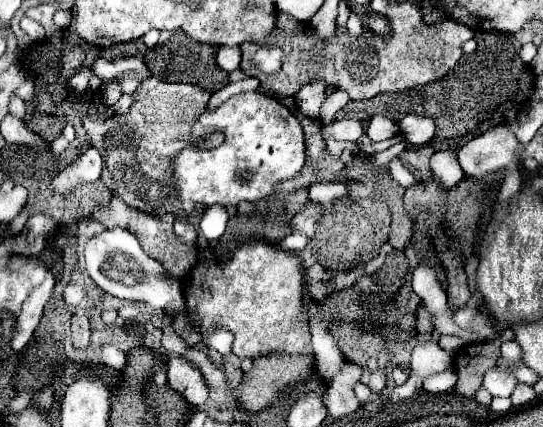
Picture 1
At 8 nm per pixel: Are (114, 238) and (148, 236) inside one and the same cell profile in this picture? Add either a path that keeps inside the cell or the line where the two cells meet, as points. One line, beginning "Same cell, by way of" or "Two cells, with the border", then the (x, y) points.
Two cells, with the border (106, 229), (118, 226), (133, 233), (138, 238), (142, 249), (149, 257), (159, 261), (164, 266), (165, 272), (169, 277), (181, 280)

